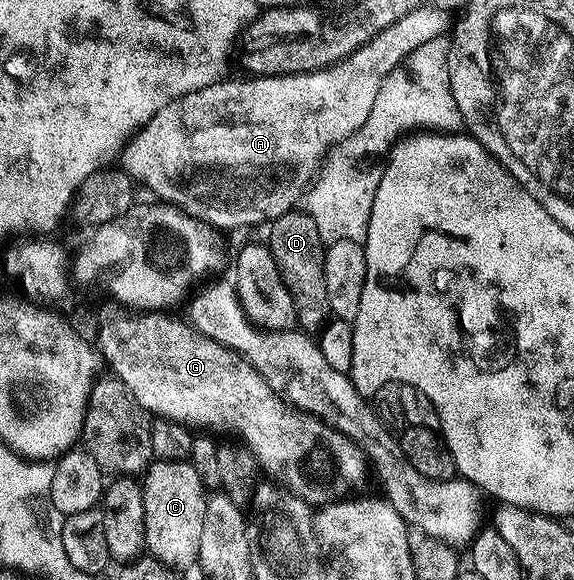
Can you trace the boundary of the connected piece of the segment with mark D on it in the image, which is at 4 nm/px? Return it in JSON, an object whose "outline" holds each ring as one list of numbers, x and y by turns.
{"outline":[[294,208,283,216,272,219,270,226,273,227,269,230,267,245,271,256,275,256,283,284,287,284,287,292,291,292,297,313,297,326,306,332,320,331,331,318,327,300,327,276,323,276,327,243,319,236,315,220,311,220,311,216,301,208]]}

